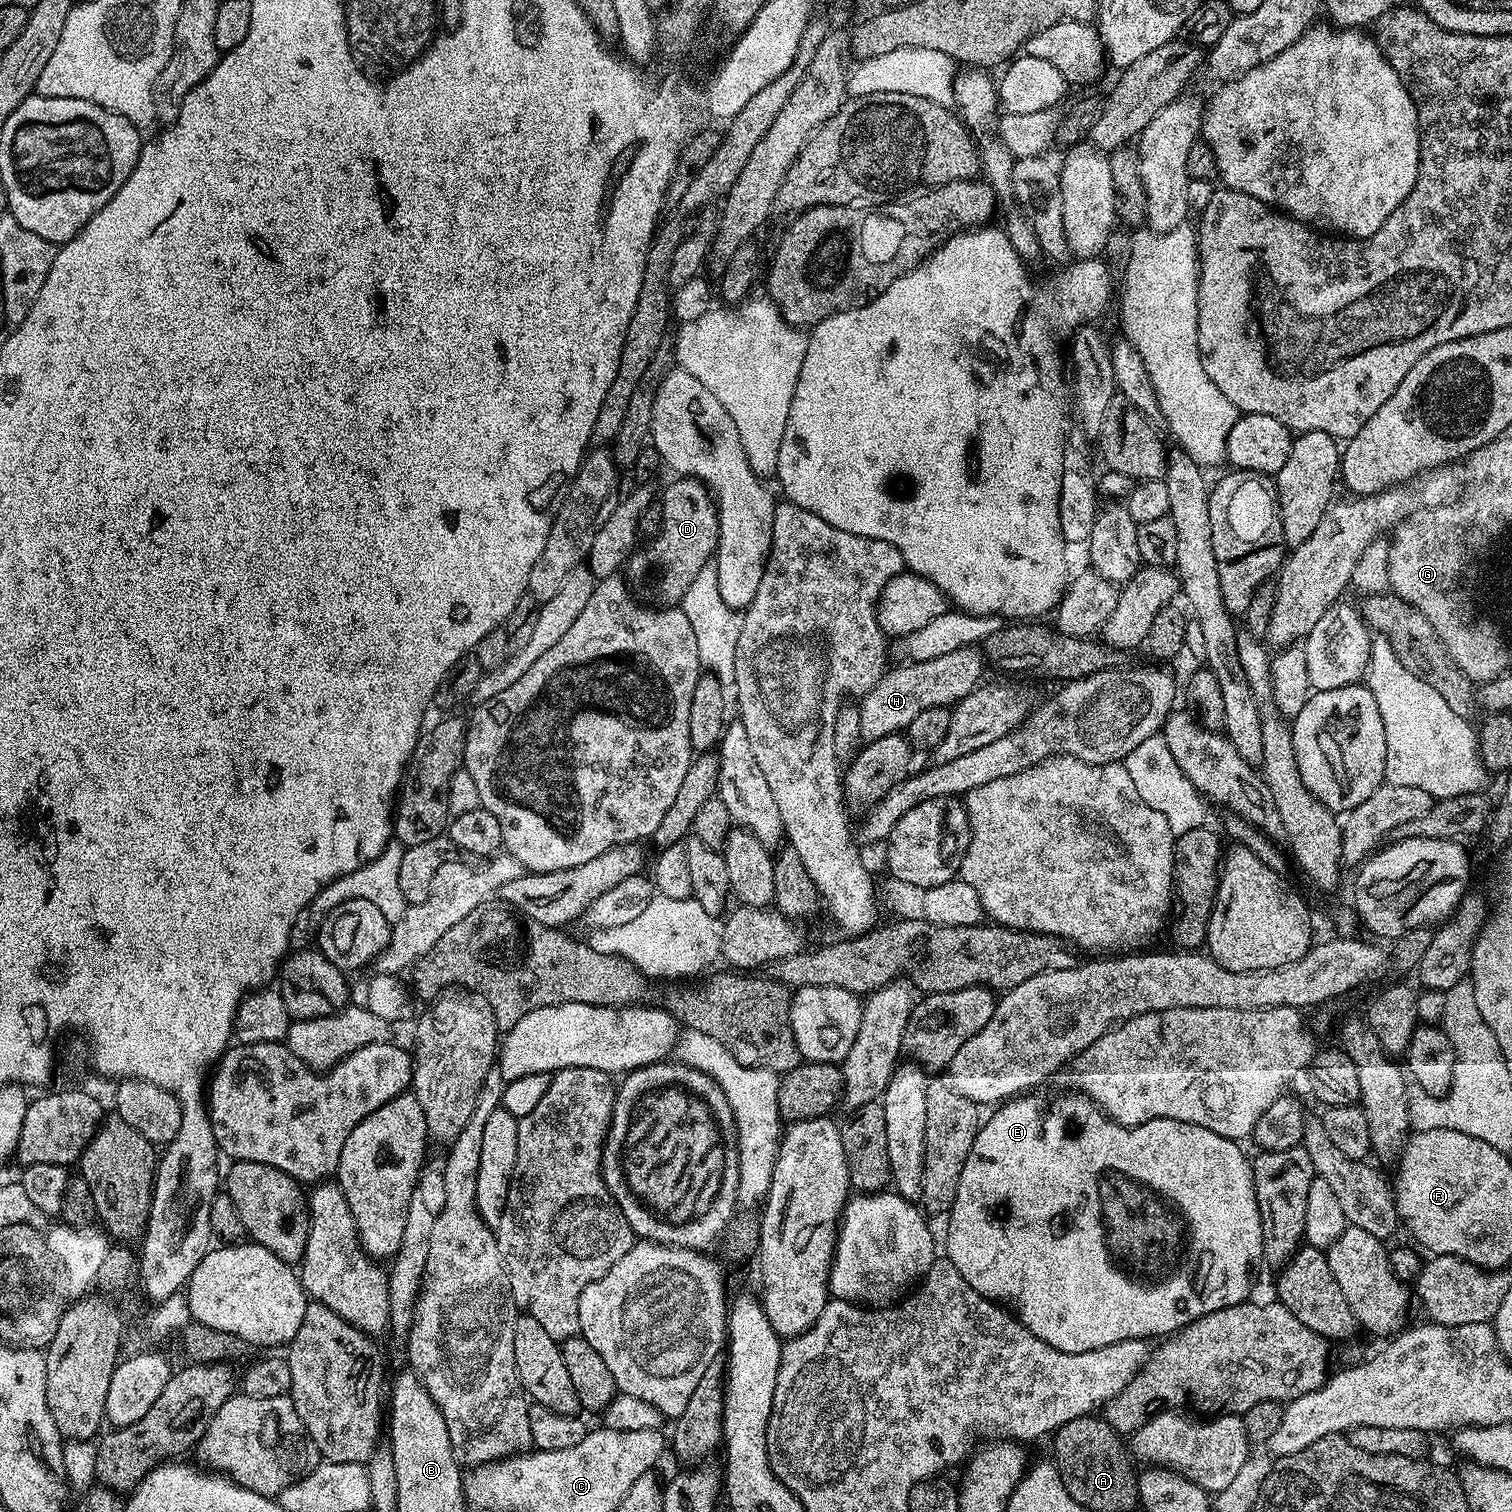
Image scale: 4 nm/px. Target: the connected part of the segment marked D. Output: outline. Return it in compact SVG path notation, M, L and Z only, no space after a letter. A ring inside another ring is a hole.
M676 478L673 481L673 484L665 490L664 500L662 499L660 504L662 510L660 530L651 537L649 544L652 545L648 549L644 549L643 546L637 547L626 561L626 573L628 572L626 580L631 591L641 601L652 606L676 606L681 603L687 587L698 577L698 572L708 566L715 557L716 543L720 537L716 501L713 500L708 487L691 478Z

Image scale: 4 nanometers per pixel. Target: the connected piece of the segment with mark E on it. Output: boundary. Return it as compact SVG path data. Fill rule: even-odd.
M1021 1094L995 1109L992 1117L983 1121L980 1133L974 1138L970 1158L962 1166L958 1190L948 1220L948 1252L946 1259L954 1262L958 1274L970 1282L978 1294L1005 1309L1011 1310L1042 1342L1063 1352L1093 1352L1123 1340L1148 1340L1152 1336L1168 1338L1187 1328L1198 1318L1214 1310L1245 1303L1252 1292L1252 1271L1264 1259L1262 1250L1262 1218L1258 1198L1254 1194L1252 1162L1237 1141L1222 1138L1206 1126L1194 1126L1177 1120L1151 1120L1136 1128L1123 1128L1111 1120L1086 1095L1071 1094L1056 1100L1045 1114L1035 1095Z

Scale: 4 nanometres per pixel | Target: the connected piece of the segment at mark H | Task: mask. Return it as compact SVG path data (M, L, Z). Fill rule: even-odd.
M979 647L956 649L930 661L906 662L901 668L889 667L880 681L859 701L861 741L867 742L903 733L930 706L943 708L959 704L966 694L979 688L985 679L986 656Z

